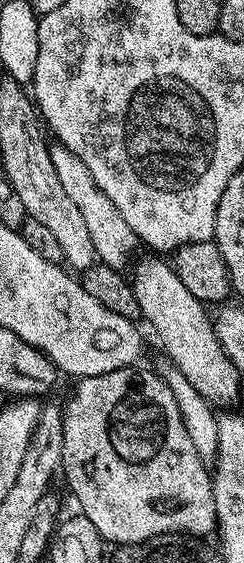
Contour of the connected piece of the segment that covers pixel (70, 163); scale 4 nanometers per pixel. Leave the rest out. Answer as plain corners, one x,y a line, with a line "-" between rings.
58,141
52,142
49,148
53,169
57,169
57,178
61,180
66,195
73,200
73,205
81,209
81,217
89,228
89,238
93,241
96,260
110,267
126,268
127,255
133,254
135,247
137,248
137,240
133,229
129,229
129,221
125,221
117,205
113,205
113,201
109,201
109,197
105,197
105,193
97,189
97,181
93,181
89,165
85,165
85,161
77,157
77,153
73,153
64,143

